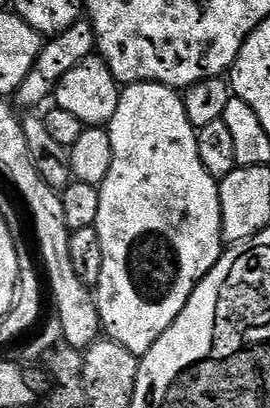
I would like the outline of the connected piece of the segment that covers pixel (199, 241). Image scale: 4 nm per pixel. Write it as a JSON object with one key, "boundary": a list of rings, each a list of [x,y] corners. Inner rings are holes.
{"boundary":[[[142,81],[138,85],[129,85],[121,92],[118,111],[114,111],[114,119],[107,123],[106,130],[110,137],[110,145],[113,147],[113,159],[110,163],[109,173],[98,186],[100,199],[98,203],[98,219],[94,226],[96,241],[100,244],[100,282],[94,285],[96,306],[100,312],[100,324],[107,340],[122,343],[126,351],[130,351],[136,357],[143,357],[154,343],[168,330],[178,319],[182,307],[190,299],[190,295],[198,287],[201,279],[218,263],[222,252],[222,215],[220,214],[220,187],[217,178],[202,167],[202,159],[198,159],[198,143],[196,142],[196,130],[186,115],[184,98],[177,90],[168,85],[159,85],[156,81]]]}

